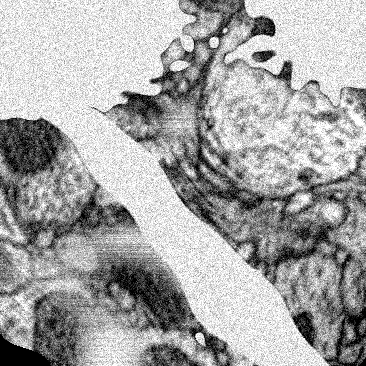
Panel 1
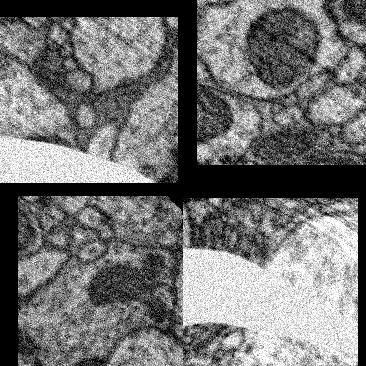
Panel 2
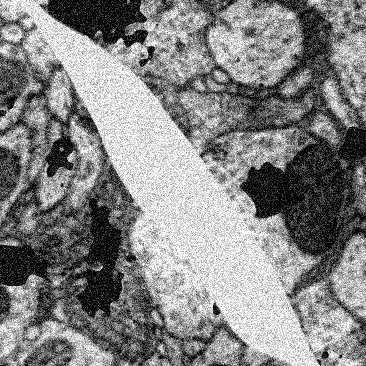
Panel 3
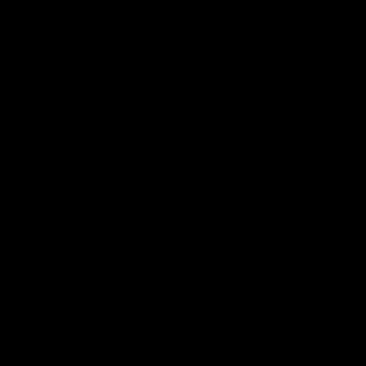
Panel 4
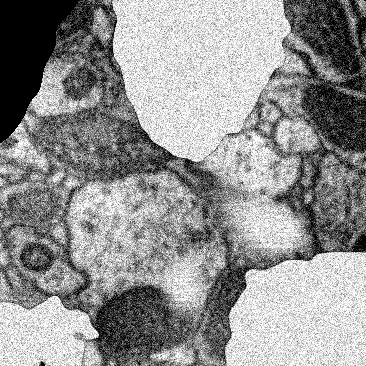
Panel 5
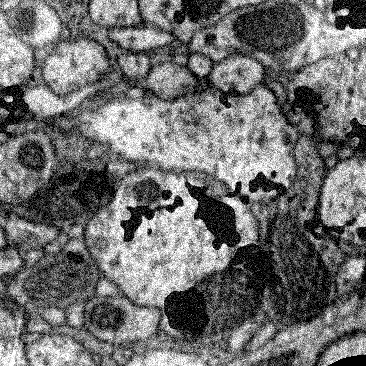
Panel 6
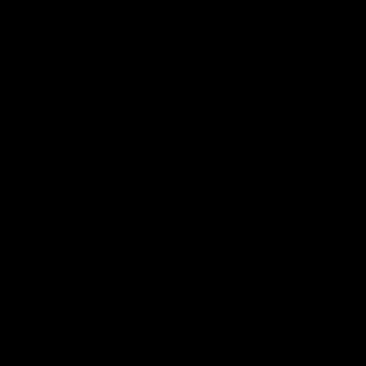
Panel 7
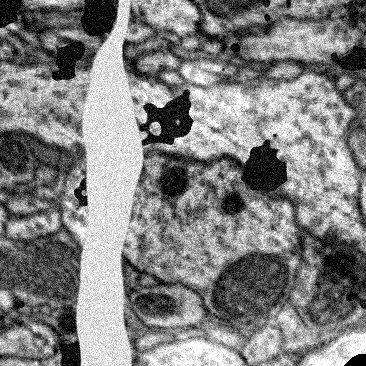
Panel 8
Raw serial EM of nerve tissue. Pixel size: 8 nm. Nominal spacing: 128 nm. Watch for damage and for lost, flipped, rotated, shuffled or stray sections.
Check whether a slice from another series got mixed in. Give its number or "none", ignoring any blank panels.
none

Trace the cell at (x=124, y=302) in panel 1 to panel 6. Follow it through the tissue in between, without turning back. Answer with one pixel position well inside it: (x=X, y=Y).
(x=133, y=66)

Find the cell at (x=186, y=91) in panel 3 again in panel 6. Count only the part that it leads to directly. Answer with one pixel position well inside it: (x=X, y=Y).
(x=300, y=260)

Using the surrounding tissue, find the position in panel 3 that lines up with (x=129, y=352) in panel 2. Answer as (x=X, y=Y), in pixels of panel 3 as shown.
(x=221, y=47)

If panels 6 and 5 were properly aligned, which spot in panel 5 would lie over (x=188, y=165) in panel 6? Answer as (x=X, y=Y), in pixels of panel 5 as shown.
(x=198, y=184)

